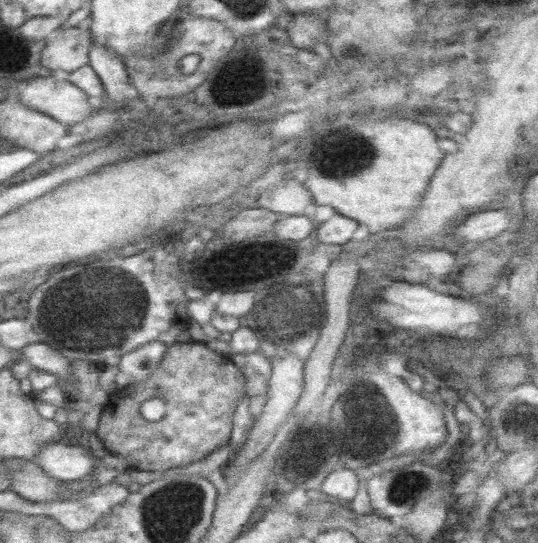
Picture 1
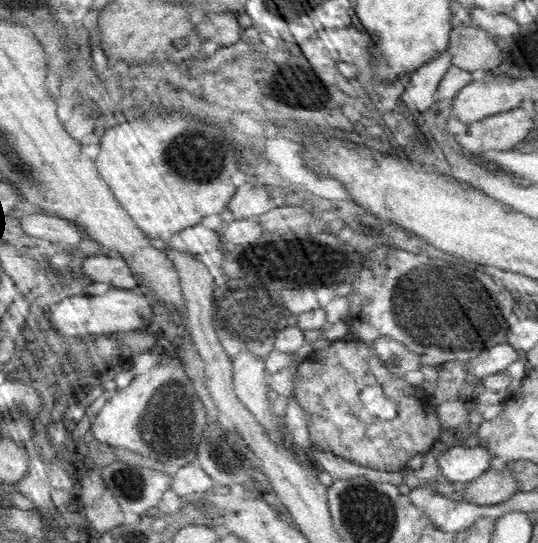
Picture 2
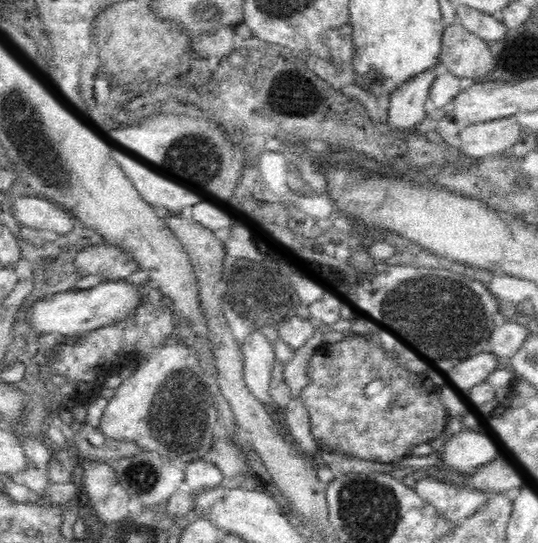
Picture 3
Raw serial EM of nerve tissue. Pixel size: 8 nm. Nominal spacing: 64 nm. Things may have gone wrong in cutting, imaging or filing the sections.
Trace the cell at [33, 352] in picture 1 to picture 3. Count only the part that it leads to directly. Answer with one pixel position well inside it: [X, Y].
[474, 371]

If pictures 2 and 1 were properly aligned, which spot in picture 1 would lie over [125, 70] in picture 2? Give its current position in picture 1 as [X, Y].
[402, 70]

